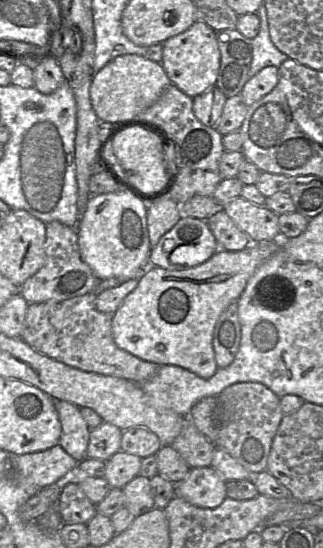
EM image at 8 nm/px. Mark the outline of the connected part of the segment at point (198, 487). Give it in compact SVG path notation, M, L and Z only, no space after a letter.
M211 466L191 468L187 476L175 486L176 495L201 508L216 508L227 498L226 480Z

